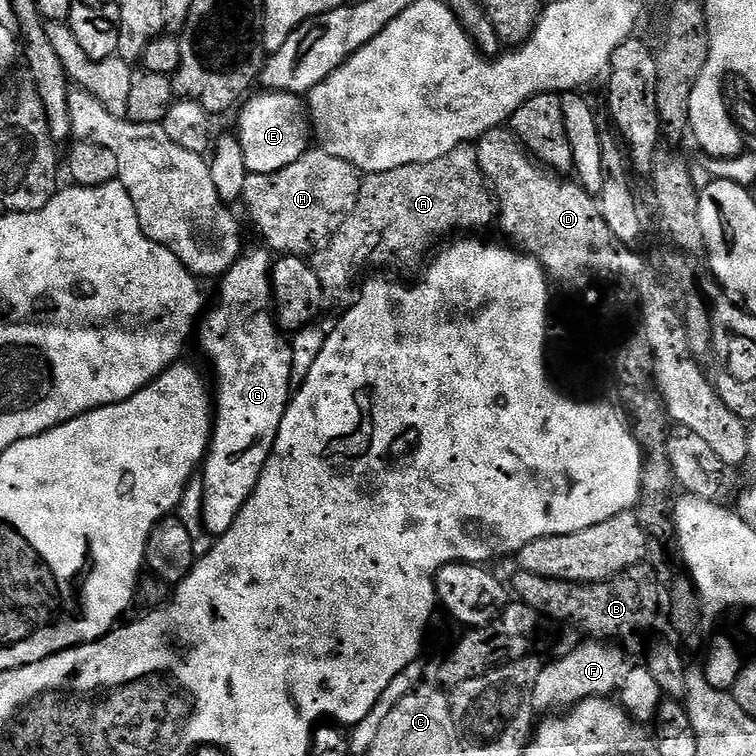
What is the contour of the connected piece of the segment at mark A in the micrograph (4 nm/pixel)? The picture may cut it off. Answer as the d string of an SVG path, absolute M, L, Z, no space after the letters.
M475 147L455 148L442 158L434 158L434 162L367 173L361 179L354 210L311 253L310 263L324 287L325 301L347 305L353 299L352 287L360 271L371 262L372 256L379 254L392 228L400 228L400 260L408 264L451 228L471 233L468 232L471 228L484 228L491 220L493 223L497 212L494 193L478 166Z

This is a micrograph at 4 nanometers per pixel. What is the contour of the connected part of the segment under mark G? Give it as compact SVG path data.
M249 247L236 261L236 265L229 272L224 273L219 281L219 284L221 283L220 301L217 302L216 309L208 317L206 317L207 315L203 317L198 328L200 348L208 355L208 360L212 363L213 370L216 371L212 439L202 465L205 486L204 528L215 538L226 534L226 530L230 530L230 526L234 526L234 518L238 518L242 506L246 506L250 494L258 486L258 478L266 466L268 455L272 452L280 423L286 414L289 399L294 392L292 345L282 335L281 329L274 319L271 278L274 260L267 247L259 247Z

